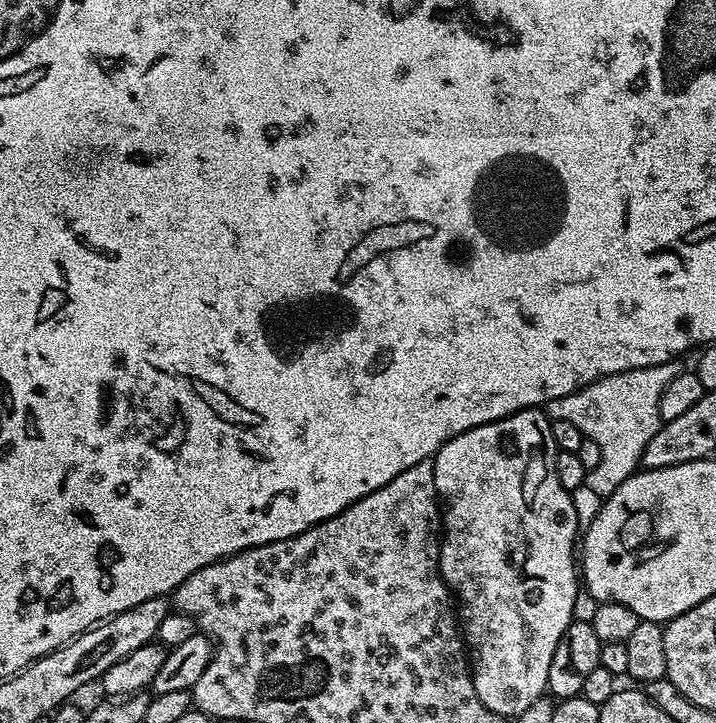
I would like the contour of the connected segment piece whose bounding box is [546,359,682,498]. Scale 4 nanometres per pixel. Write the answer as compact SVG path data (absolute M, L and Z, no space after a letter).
M679 359L668 360L658 366L610 374L576 392L554 398L547 404L546 415L549 420L571 422L573 426L578 426L578 430L582 430L584 438L593 439L598 444L601 461L594 469L588 470L588 476L584 479L585 488L606 498L641 467L640 456L650 438L658 434L662 423L658 410L662 390L670 386L673 378L678 378L682 371L680 363Z

